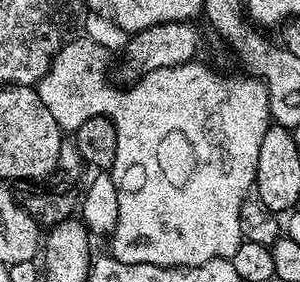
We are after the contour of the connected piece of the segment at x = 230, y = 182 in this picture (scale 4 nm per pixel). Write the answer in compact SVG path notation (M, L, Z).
M79 36L74 42L66 41L61 47L60 54L54 58L48 72L43 75L35 89L38 96L42 98L43 104L52 108L93 106L94 115L108 116L113 120L113 127L117 133L117 155L111 177L119 192L119 220L111 235L111 241L113 241L111 257L123 264L155 264L156 266L202 266L207 260L216 258L232 260L243 241L240 228L240 206L245 200L245 195L254 189L259 164L259 148L263 144L263 136L269 131L271 125L267 88L264 81L250 76L224 78L223 75L216 74L211 67L204 66L201 60L194 60L171 68L159 68L155 72L136 79L130 85L133 86L130 90L116 90L109 83L109 74L105 71L109 66L109 58L111 58L110 51L105 50L86 36Z

